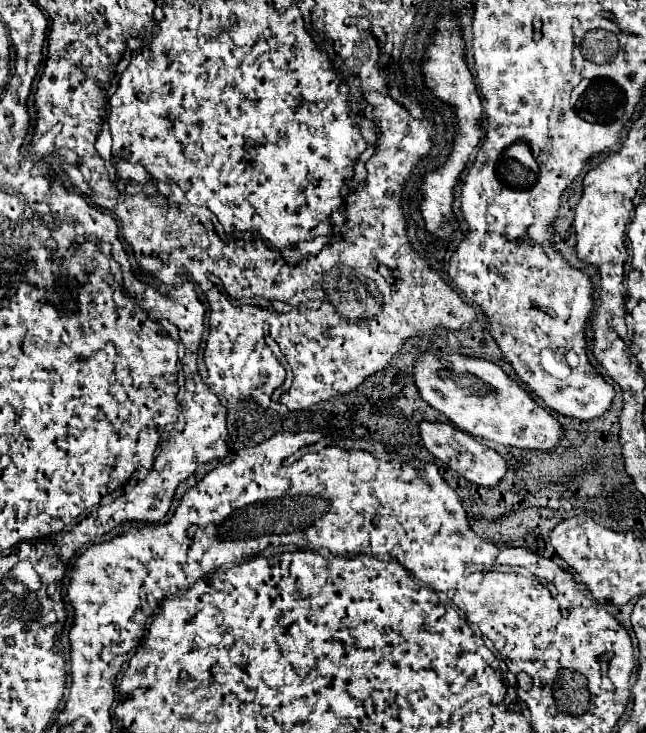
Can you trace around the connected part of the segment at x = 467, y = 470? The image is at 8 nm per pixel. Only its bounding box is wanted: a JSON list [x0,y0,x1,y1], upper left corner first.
[420,422,508,486]

